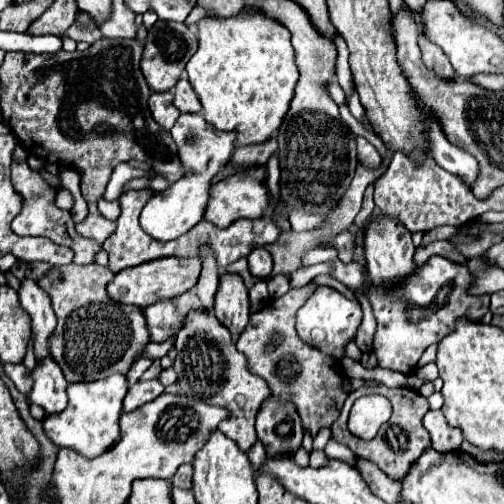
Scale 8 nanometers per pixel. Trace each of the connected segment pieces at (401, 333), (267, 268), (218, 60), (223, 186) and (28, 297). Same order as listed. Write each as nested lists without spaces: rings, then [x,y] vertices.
[[[440,255],[430,257],[426,265],[418,267],[408,281],[400,283],[400,287],[376,289],[370,285],[368,301],[372,303],[378,321],[374,351],[380,367],[410,375],[414,373],[422,353],[456,329],[456,319],[466,317],[468,321],[480,321],[488,313],[490,297],[472,297],[468,295],[466,285],[470,285],[468,269]]]
[[[254,249],[248,255],[248,265],[250,265],[250,275],[256,279],[266,279],[272,273],[272,257],[266,249]]]
[[[240,13],[240,17],[230,19],[202,19],[198,23],[198,51],[188,61],[186,73],[200,97],[204,119],[220,131],[234,131],[236,147],[258,145],[274,137],[290,109],[298,83],[298,67],[294,63],[288,31],[276,25],[276,21],[264,21],[264,17],[252,17],[252,13]]]
[[[264,167],[248,169],[242,173],[230,175],[230,177],[222,179],[210,187],[210,199],[208,199],[206,209],[204,209],[204,219],[214,223],[216,227],[224,229],[242,217],[244,219],[262,217],[268,207],[270,205],[268,205],[268,191],[264,189]]]
[[[32,279],[22,281],[22,289],[18,295],[20,295],[22,309],[32,319],[32,341],[34,341],[36,363],[42,363],[50,355],[48,339],[56,327],[56,317],[52,313],[52,305],[48,301],[48,295],[44,295],[44,291]]]

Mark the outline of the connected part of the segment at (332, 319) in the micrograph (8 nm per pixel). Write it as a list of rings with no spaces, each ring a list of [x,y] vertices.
[[[320,285],[316,289],[316,293],[312,293],[312,297],[302,305],[302,309],[296,317],[296,329],[298,329],[300,339],[336,361],[340,361],[344,357],[344,349],[356,337],[360,323],[362,323],[360,305],[356,301],[350,301],[336,289],[324,287],[324,285]]]

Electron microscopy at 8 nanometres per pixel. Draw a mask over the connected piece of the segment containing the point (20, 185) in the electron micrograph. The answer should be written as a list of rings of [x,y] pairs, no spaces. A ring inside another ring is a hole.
[[[26,161],[24,163],[12,163],[12,187],[24,199],[22,211],[12,221],[12,231],[16,235],[20,235],[20,237],[32,237],[32,235],[48,237],[54,243],[70,247],[74,251],[74,261],[72,261],[74,265],[90,265],[90,263],[94,263],[94,257],[102,251],[102,247],[92,239],[82,239],[76,233],[76,223],[70,219],[70,213],[56,207],[56,203],[54,203],[56,193],[58,193],[56,187],[52,187],[40,173],[28,169]]]

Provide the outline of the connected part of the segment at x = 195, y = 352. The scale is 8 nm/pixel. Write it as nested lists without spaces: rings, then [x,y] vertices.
[[[190,311],[184,329],[180,329],[180,333],[176,335],[174,345],[178,355],[174,361],[174,371],[178,373],[178,385],[186,397],[192,397],[194,401],[204,401],[208,405],[224,407],[232,413],[228,421],[220,423],[220,431],[226,437],[232,437],[232,441],[244,453],[248,453],[250,447],[256,443],[256,413],[272,393],[262,377],[248,373],[244,355],[238,353],[232,335],[222,327],[224,325],[220,325],[220,321],[216,321],[212,313]]]

